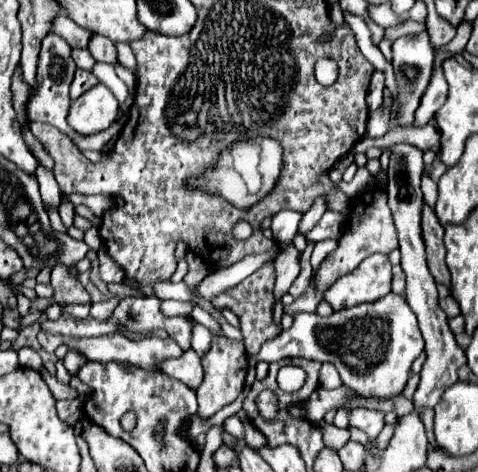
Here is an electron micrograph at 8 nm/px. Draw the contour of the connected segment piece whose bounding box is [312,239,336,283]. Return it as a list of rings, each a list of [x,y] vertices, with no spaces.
[[[326,239],[326,241],[318,241],[316,247],[314,247],[314,253],[312,253],[312,283],[314,283],[314,277],[322,265],[322,261],[336,249],[336,241],[334,239]]]

